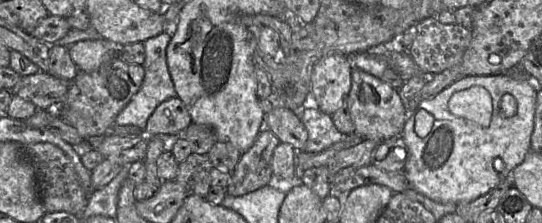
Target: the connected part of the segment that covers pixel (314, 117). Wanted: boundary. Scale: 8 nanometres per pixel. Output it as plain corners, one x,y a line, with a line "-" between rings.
305,108
295,114
302,120
308,132
308,139
303,148
305,152
323,151
347,136
338,131
332,117
320,109

